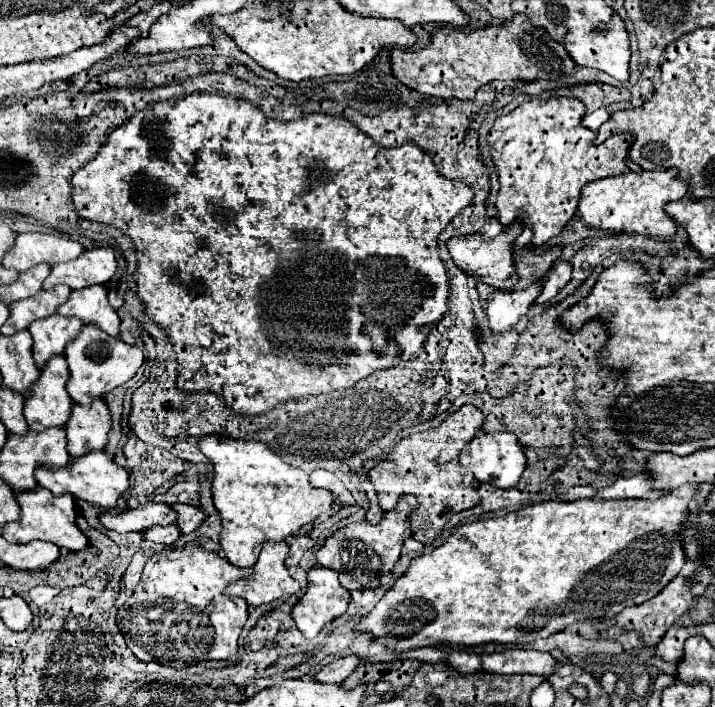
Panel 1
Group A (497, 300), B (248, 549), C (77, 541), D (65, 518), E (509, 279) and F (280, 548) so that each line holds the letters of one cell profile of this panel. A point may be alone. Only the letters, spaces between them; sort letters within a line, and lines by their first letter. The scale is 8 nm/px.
A
B
C D
E
F

